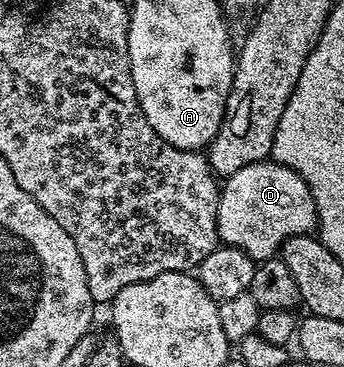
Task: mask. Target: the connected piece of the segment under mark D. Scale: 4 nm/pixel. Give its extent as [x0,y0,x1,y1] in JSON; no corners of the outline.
[216,160,317,260]

